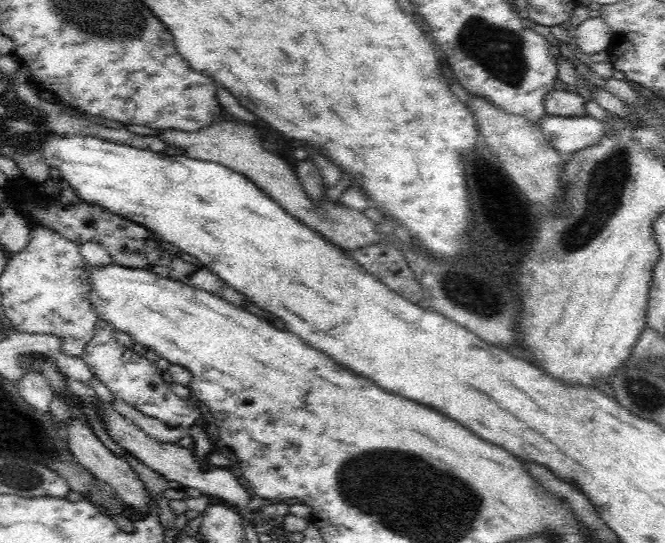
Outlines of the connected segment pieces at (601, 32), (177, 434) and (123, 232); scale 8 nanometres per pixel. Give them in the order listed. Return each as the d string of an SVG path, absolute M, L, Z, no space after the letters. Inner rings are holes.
M589 17L575 30L575 43L586 54L608 51L612 42L612 27L600 17Z
M114 397L111 403L116 412L124 415L126 419L130 419L130 421L138 425L144 433L156 440L178 444L179 440L184 438L184 436L191 436L189 427L172 426L162 422L162 420L158 420L158 418L146 416L120 398Z
M18 178L21 183L14 180L6 180L3 184L4 190L8 195L8 204L17 206L19 213L26 218L29 224L40 224L48 231L52 230L60 236L74 242L76 245L82 245L90 240L100 242L114 263L120 266L128 266L130 268L140 268L142 270L150 270L154 274L173 278L178 282L187 284L188 286L196 286L202 290L207 290L232 304L236 307L244 304L244 295L238 294L235 288L227 285L216 273L208 268L200 268L195 264L188 262L180 256L173 256L163 250L163 243L148 228L136 224L128 219L120 217L96 204L88 203L76 194L68 182L62 178L54 178L59 182L59 195L45 195L40 191L36 182Z

